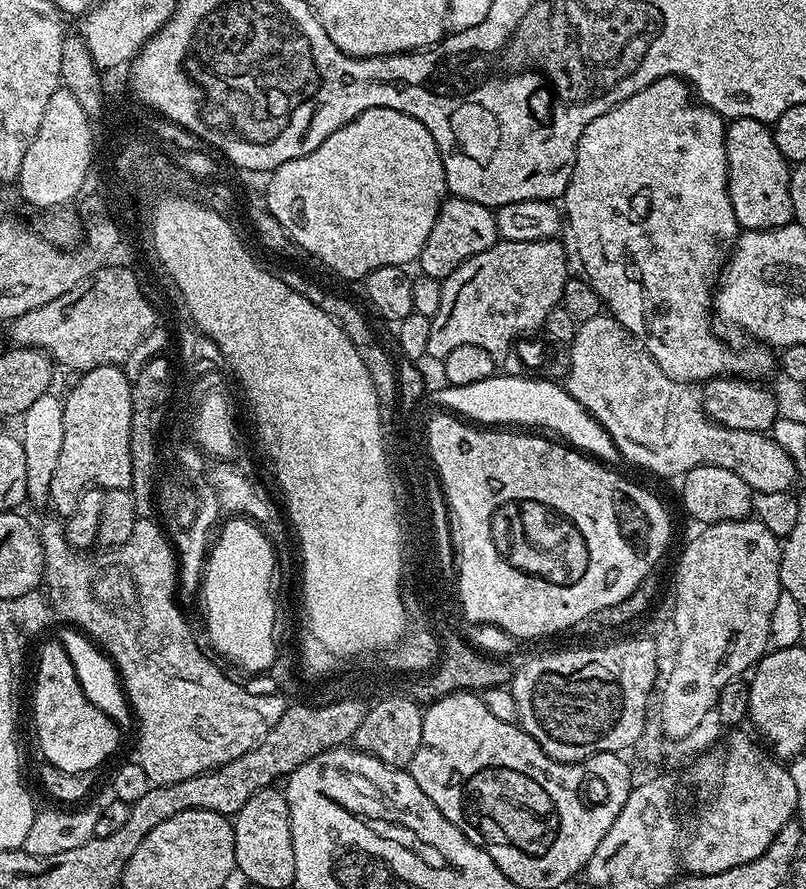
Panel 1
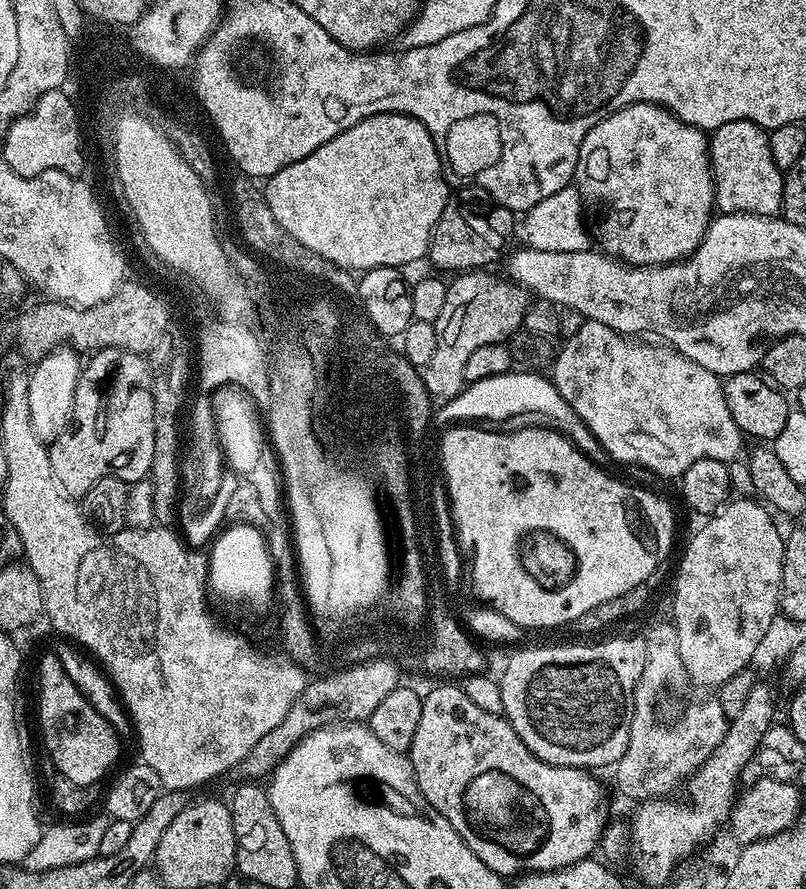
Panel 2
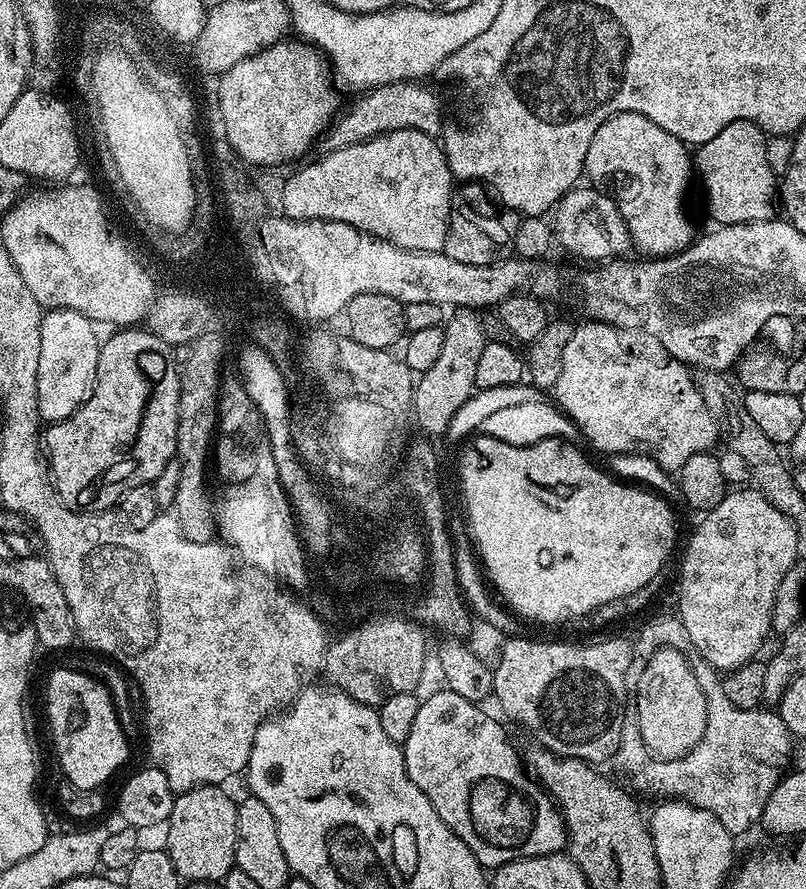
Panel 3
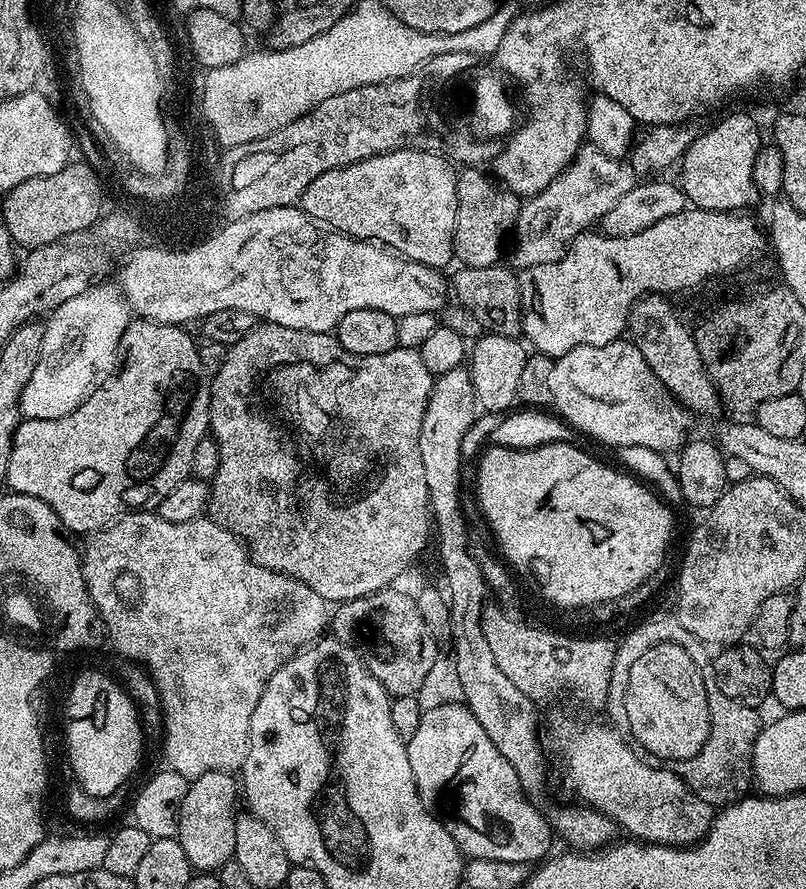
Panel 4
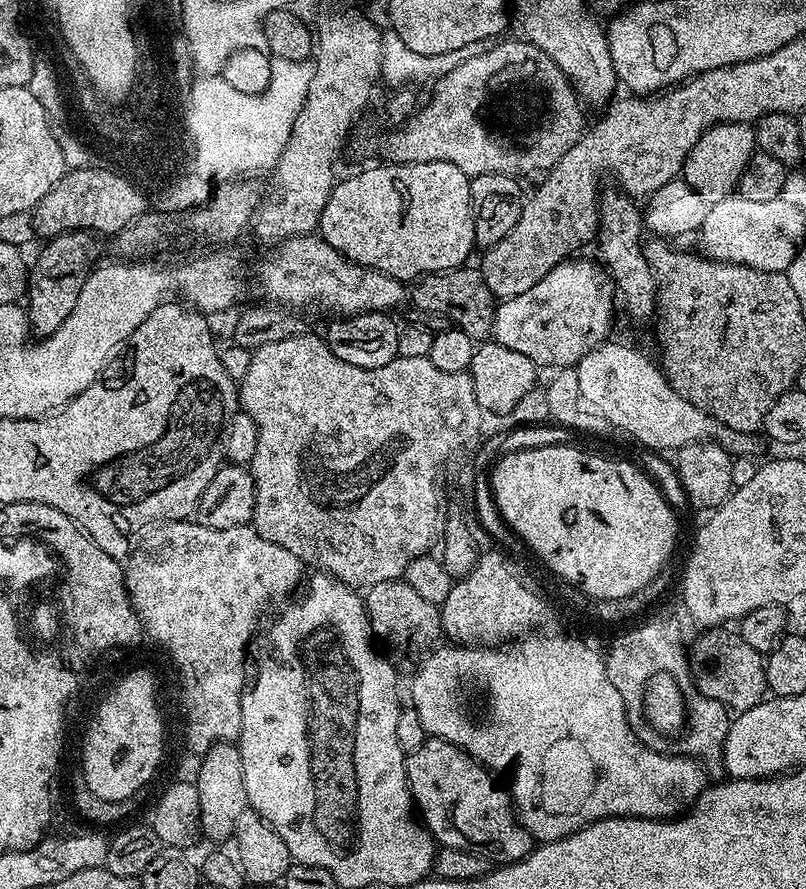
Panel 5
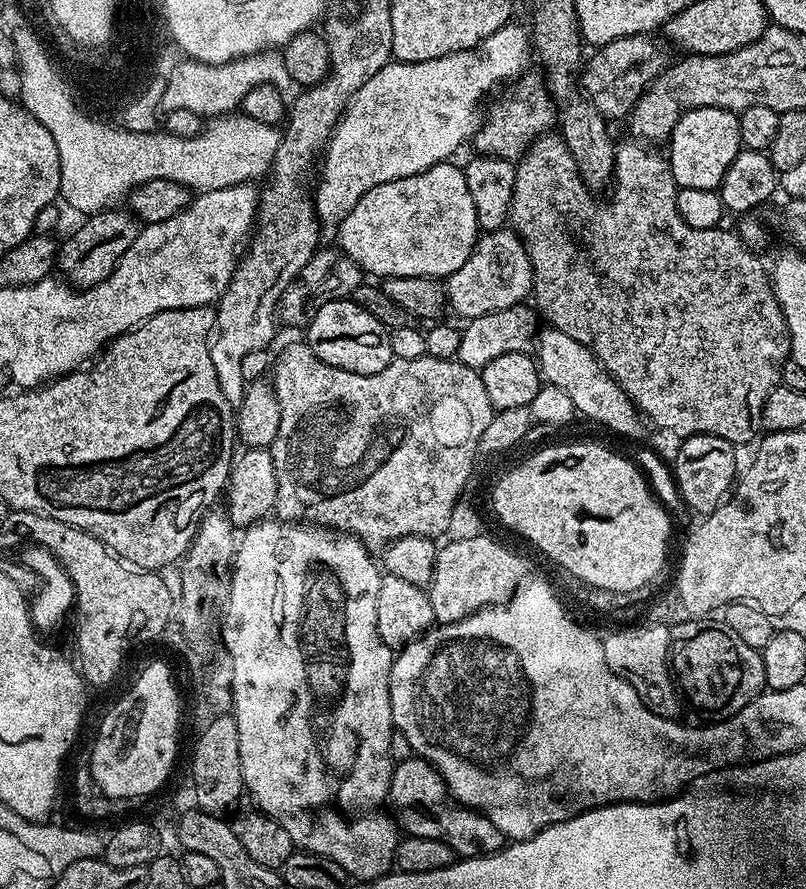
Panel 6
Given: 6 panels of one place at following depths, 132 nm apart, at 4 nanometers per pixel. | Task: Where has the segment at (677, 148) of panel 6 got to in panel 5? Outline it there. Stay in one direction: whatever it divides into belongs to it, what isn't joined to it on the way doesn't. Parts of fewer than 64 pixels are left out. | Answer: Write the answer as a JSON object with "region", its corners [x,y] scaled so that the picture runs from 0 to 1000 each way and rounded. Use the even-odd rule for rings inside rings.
{"region":[[[929,136],[896,137],[876,146],[856,164],[851,178],[844,183],[841,197],[851,209],[856,209],[876,226],[911,220],[914,219],[916,196],[921,196],[926,182],[931,182],[937,170],[939,170],[938,150]]]}

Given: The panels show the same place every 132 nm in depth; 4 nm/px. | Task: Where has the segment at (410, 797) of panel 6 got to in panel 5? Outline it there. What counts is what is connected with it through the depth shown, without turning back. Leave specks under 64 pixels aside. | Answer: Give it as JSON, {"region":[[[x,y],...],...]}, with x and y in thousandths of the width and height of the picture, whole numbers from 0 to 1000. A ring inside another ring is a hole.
{"region":[[[531,830],[527,831],[524,839],[519,839],[519,844],[514,844],[505,852],[504,855],[506,862],[506,890],[511,893],[511,902],[515,912],[519,915],[520,921],[524,924],[527,931],[531,933],[536,938],[537,945],[541,946],[542,951],[552,954],[567,954],[568,956],[583,956],[588,961],[594,963],[602,963],[607,970],[614,970],[617,973],[624,974],[628,972],[635,972],[639,967],[646,967],[649,963],[655,962],[663,953],[663,946],[660,939],[650,931],[649,927],[645,926],[636,908],[635,902],[629,890],[625,891],[618,886],[613,879],[610,879],[612,872],[607,868],[607,865],[599,861],[592,858],[587,850],[582,849],[581,846],[573,845],[569,837],[560,837],[553,832],[545,830]]]}

